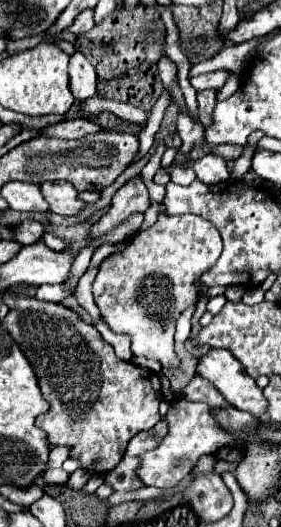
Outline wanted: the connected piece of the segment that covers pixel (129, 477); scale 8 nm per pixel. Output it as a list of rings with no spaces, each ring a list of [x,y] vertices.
[[[123,457],[121,463],[117,463],[117,467],[105,475],[105,483],[109,483],[115,491],[133,491],[145,487],[137,479],[137,463],[137,457]]]

